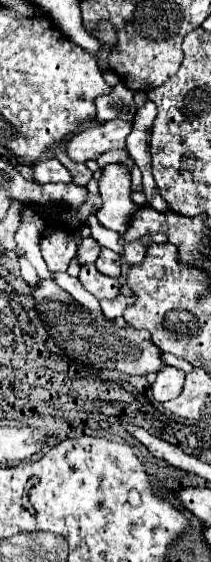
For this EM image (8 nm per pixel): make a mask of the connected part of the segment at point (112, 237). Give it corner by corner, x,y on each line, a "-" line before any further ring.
92,211
92,217
88,217
88,227
92,231
92,235
100,241
102,247
110,247
116,253
122,253
122,243
120,243
120,235
112,229
104,229
104,225
100,225
96,213

